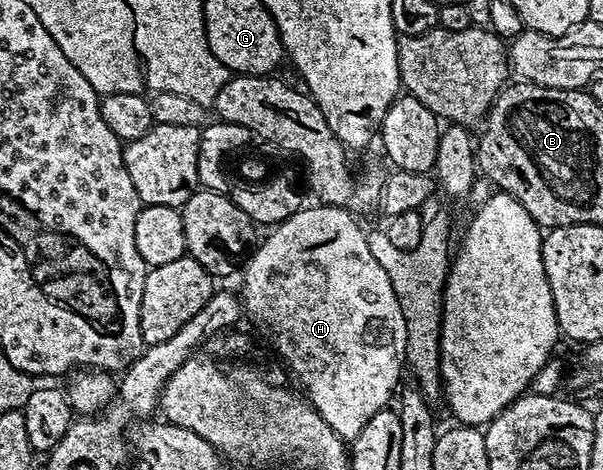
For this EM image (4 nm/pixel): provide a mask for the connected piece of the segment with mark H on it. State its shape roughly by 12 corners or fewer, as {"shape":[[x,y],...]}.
{"shape":[[341,205],[299,209],[240,300],[347,443],[395,400],[408,327]]}

